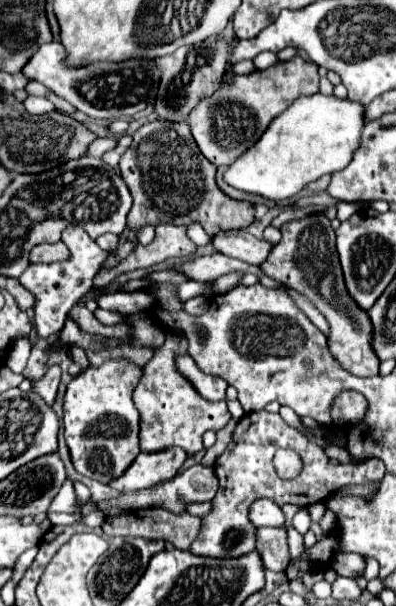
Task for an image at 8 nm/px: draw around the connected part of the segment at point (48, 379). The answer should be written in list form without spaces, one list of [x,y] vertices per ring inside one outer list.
[[[52,365],[50,371],[42,379],[32,383],[32,391],[36,395],[42,395],[46,405],[52,405],[54,397],[56,397],[56,391],[58,391],[58,383],[60,383],[60,367]]]

